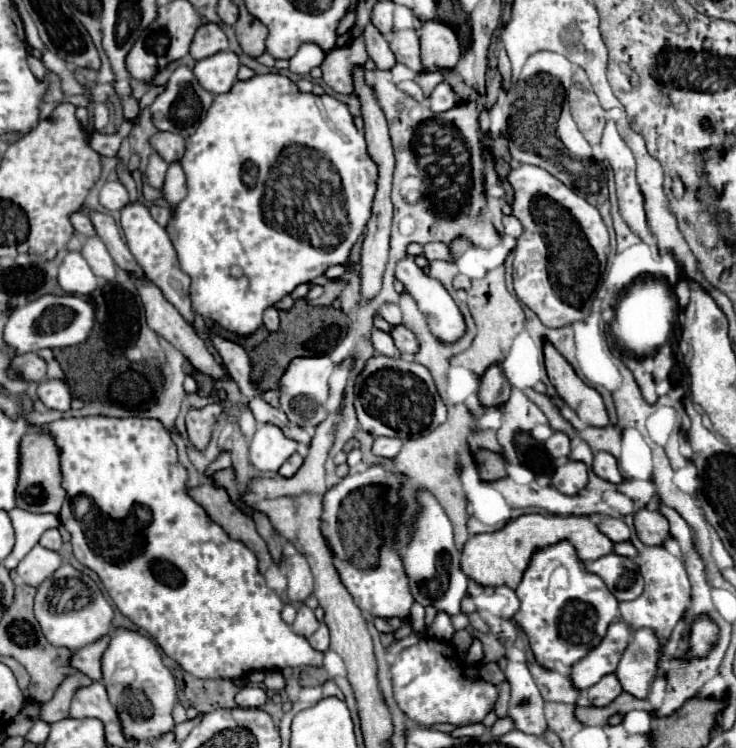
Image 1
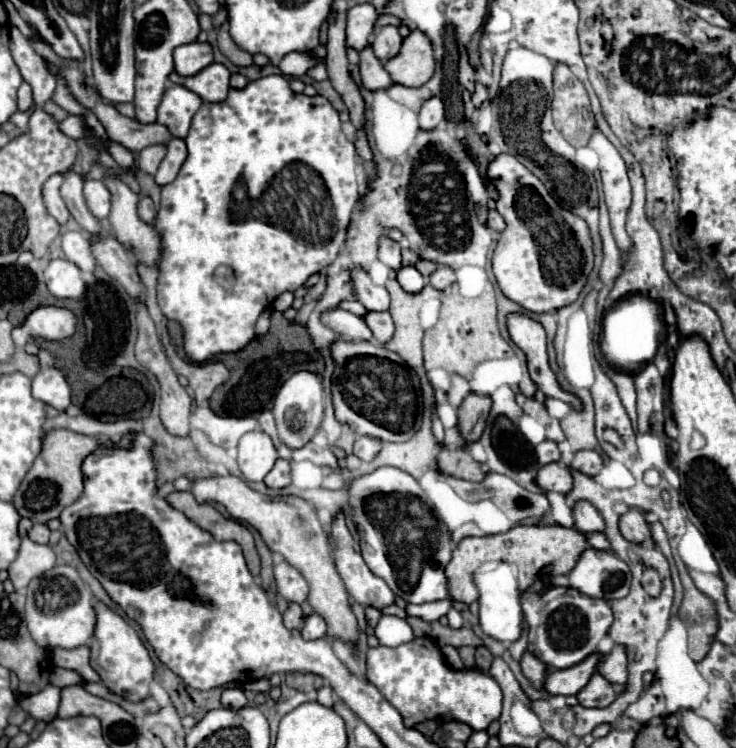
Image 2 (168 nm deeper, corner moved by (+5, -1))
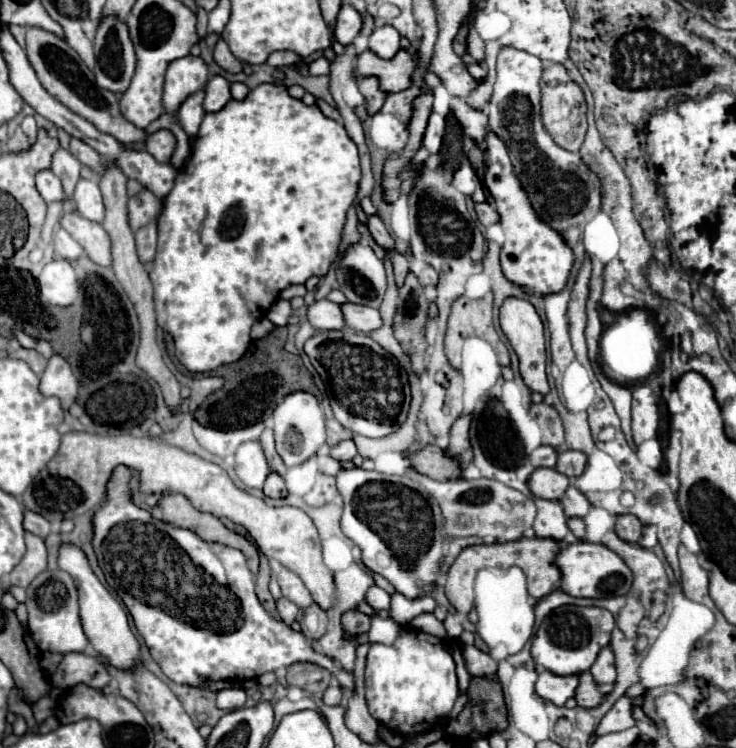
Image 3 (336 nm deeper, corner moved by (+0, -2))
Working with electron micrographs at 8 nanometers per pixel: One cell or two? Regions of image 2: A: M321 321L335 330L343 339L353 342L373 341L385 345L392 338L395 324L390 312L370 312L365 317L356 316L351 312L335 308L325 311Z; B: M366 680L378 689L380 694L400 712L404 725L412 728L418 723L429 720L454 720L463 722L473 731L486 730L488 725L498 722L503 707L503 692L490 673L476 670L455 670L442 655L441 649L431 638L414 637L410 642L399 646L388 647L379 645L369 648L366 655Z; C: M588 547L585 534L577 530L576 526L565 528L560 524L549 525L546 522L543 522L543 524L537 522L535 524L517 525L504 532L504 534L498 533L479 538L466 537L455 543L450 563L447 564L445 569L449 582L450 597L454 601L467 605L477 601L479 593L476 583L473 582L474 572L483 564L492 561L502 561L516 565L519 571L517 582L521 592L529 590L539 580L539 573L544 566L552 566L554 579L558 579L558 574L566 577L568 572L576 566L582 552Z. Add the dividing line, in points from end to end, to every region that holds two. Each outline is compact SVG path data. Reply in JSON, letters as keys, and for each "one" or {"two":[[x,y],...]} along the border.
{"A":{"two":[[363,317],[362,319],[371,331],[374,339]]},"B":"one","C":"one"}

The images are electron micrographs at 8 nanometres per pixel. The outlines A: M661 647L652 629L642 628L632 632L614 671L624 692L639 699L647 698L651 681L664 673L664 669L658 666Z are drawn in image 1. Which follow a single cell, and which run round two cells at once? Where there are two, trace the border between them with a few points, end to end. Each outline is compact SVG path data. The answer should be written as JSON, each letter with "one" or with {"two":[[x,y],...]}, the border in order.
{"A":"one"}

